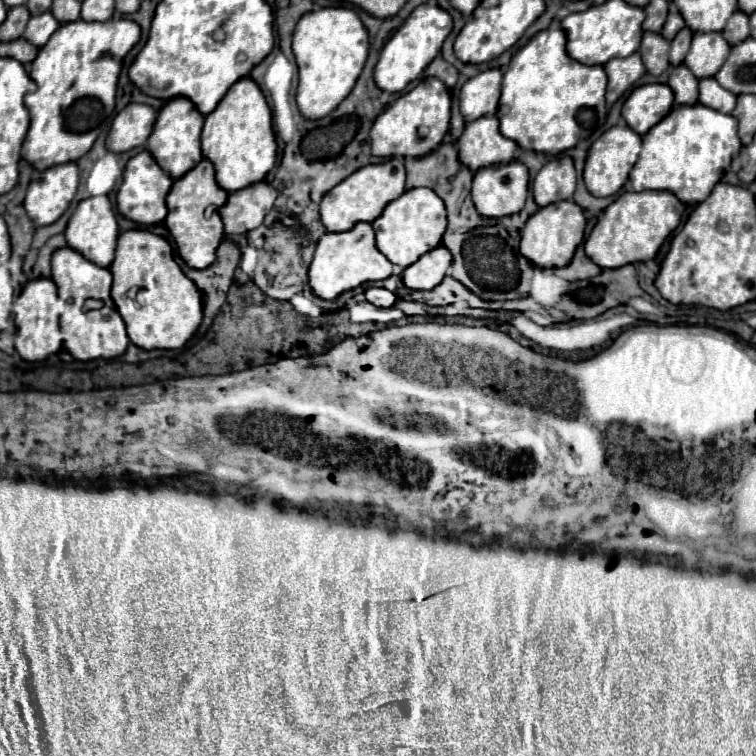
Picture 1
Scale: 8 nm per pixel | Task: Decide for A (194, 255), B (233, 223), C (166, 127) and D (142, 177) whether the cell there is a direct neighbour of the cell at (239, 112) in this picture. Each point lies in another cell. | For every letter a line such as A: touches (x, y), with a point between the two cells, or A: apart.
A: touches (214, 174)
B: touches (247, 185)
C: touches (200, 137)
D: apart

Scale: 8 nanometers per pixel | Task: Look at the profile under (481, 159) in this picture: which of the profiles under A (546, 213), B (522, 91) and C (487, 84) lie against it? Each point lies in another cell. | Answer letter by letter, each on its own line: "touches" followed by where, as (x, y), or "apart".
A: apart
B: touches (503, 134)
C: touches (481, 117)

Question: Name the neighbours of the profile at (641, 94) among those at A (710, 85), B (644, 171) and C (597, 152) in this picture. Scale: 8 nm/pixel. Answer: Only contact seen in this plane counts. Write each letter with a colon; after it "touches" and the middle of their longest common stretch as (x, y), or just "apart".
A: apart
B: touches (658, 121)
C: touches (631, 128)

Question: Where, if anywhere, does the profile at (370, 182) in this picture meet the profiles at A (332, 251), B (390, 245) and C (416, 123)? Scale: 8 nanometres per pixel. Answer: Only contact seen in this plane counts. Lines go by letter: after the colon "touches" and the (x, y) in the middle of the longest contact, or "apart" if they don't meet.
A: touches (349, 229)
B: touches (387, 204)
C: touches (394, 155)

